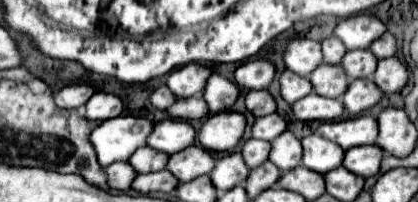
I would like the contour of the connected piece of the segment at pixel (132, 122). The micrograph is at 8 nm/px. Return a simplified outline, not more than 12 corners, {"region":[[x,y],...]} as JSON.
{"region":[[113,117],[89,141],[101,167],[127,161],[153,123]]}

